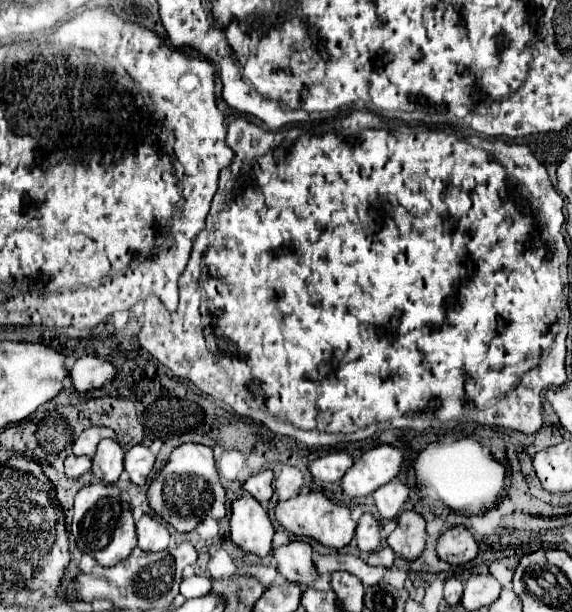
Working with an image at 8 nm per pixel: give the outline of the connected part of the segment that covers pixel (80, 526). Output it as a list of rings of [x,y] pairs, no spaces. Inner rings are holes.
[[[96,483],[96,485],[86,485],[78,491],[74,499],[72,535],[78,549],[82,553],[92,555],[98,561],[98,565],[104,567],[112,567],[132,553],[132,549],[136,547],[136,527],[130,505],[120,497],[116,485]]]

